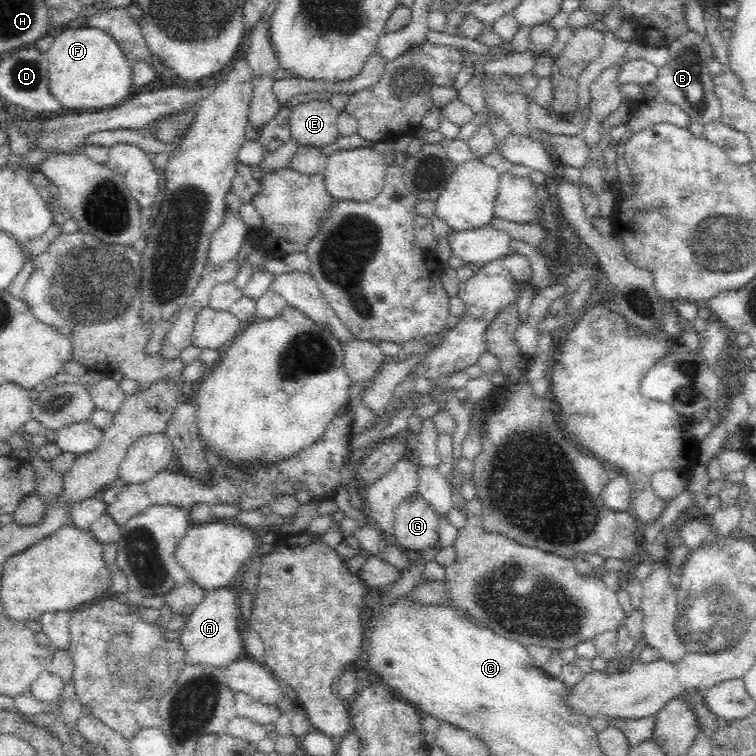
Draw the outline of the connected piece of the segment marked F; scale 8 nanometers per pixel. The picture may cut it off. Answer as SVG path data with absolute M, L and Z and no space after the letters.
M83 25L54 34L55 41L45 56L49 63L49 89L62 108L73 112L106 110L131 97L132 66L107 32Z

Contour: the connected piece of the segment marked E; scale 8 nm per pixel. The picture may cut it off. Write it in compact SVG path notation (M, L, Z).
M326 99L290 104L288 126L290 138L302 147L318 147L338 140L337 111Z

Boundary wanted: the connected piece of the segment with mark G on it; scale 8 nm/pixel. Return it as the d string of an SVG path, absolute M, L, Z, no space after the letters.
M417 493L399 504L392 534L404 549L432 548L439 541L440 517L432 505Z

